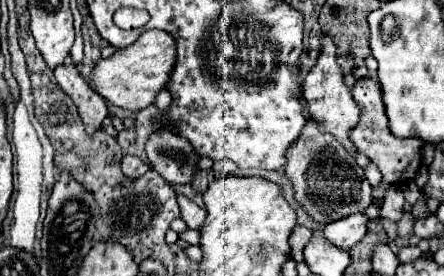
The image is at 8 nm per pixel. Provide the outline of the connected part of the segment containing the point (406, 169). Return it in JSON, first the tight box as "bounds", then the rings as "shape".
{"bounds":[349,78,423,206],"shape":[[[361,78],[357,80],[355,88],[353,88],[353,100],[357,102],[357,106],[361,108],[361,120],[359,124],[351,130],[349,138],[351,142],[371,160],[379,166],[383,180],[377,188],[373,188],[373,204],[381,206],[385,192],[389,186],[401,186],[405,182],[411,182],[421,166],[421,148],[423,142],[419,138],[397,138],[389,132],[389,122],[385,116],[385,106],[383,106],[383,98],[381,98],[381,90],[377,86],[379,82],[371,80],[371,78]]]}

